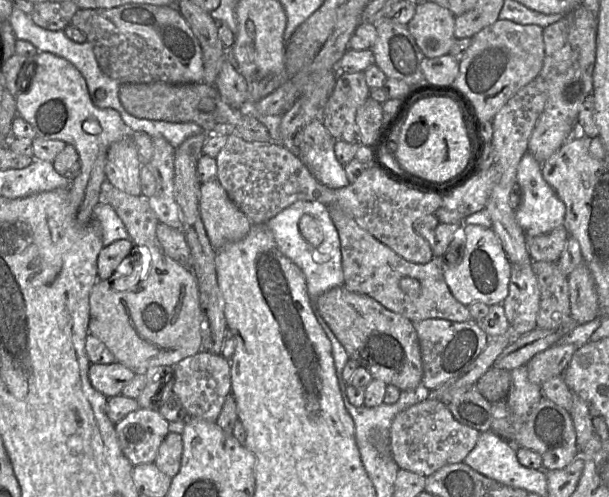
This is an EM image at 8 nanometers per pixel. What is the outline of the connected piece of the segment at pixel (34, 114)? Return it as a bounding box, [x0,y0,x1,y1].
[16,51,134,214]

